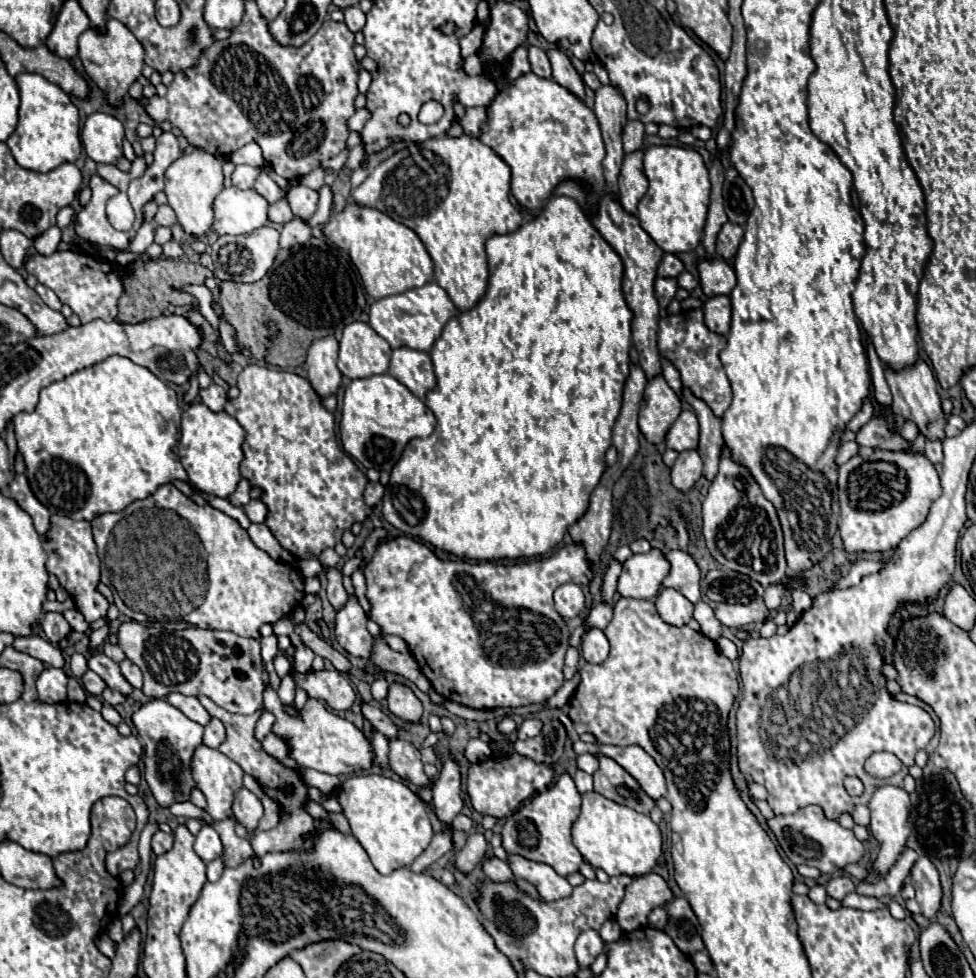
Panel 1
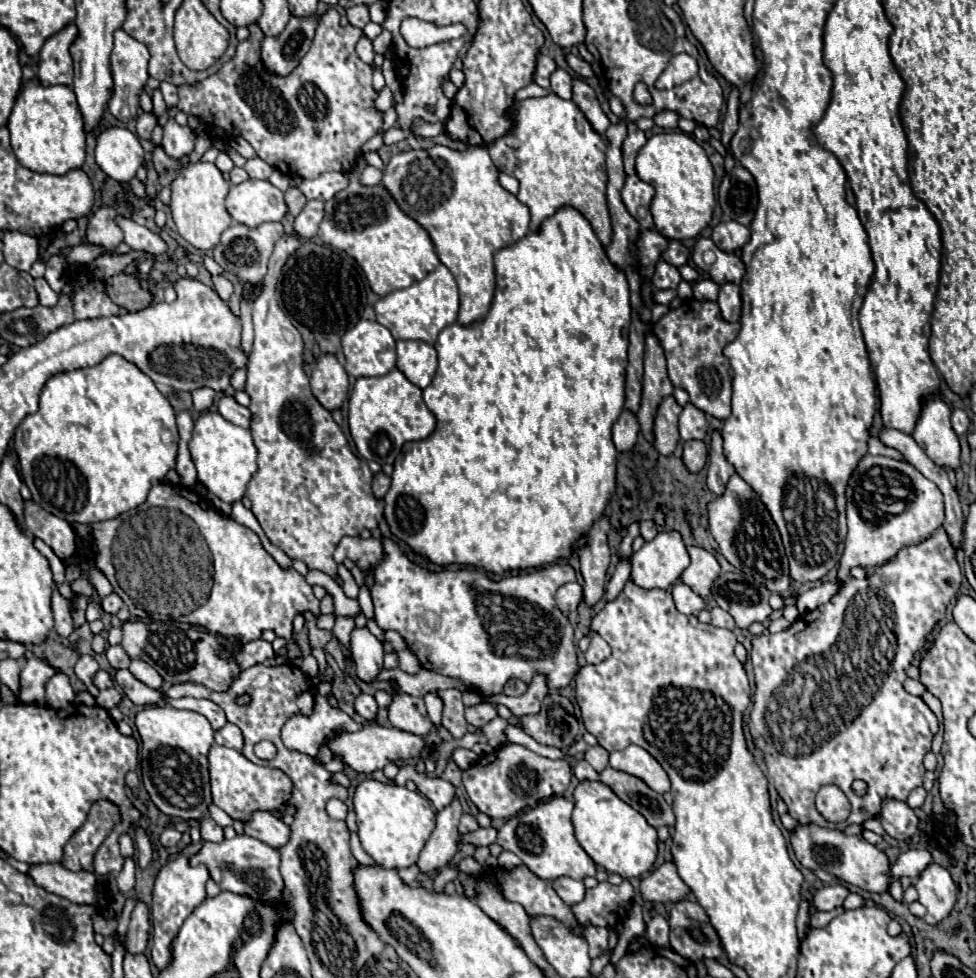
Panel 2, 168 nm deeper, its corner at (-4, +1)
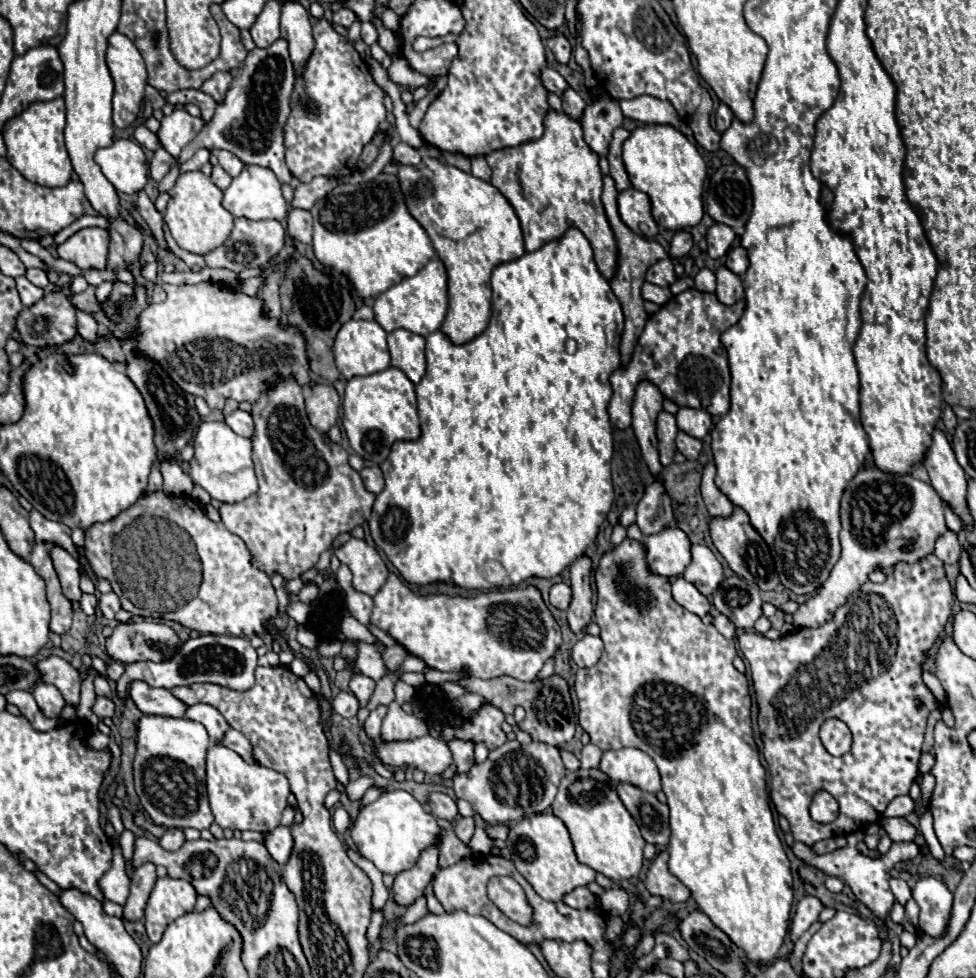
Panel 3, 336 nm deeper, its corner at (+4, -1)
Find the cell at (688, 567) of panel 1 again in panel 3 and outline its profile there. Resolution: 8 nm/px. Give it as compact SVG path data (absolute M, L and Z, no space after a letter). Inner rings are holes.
M694 544L692 546L692 562L682 574L688 582L692 582L704 596L710 596L720 582L724 580L722 562L708 546Z

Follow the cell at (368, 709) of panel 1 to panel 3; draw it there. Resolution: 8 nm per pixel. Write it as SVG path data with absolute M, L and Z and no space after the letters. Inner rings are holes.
M340 692L340 694L332 700L332 708L334 708L334 712L338 712L338 714L344 716L344 718L352 718L352 716L356 716L360 704L358 704L358 700L356 700L354 694L350 694L350 692Z

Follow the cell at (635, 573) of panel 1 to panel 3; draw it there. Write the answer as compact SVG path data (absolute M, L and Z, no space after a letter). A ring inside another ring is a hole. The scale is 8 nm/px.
M664 528L644 540L646 560L654 574L676 578L690 564L690 540L680 528Z

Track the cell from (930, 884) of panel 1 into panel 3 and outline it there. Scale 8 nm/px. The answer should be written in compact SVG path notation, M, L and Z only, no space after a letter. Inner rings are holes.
M932 876L920 878L912 890L912 896L920 906L918 930L932 938L944 936L954 900L948 886Z

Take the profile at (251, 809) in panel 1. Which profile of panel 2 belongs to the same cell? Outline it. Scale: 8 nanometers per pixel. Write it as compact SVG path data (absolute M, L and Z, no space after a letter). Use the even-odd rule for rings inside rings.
M256 810L252 818L244 822L244 832L252 838L258 838L270 844L272 848L280 848L282 844L288 842L288 836L290 836L290 828L266 810Z

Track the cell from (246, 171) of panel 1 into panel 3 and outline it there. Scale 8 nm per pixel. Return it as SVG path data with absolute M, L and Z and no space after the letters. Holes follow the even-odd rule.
M214 166L212 168L212 174L210 174L210 180L220 188L220 190L226 190L228 186L230 186L230 182L232 182L232 178L230 178L230 174L226 174L220 166Z

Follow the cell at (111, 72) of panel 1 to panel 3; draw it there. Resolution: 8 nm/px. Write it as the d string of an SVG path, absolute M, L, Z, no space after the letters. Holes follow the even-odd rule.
M114 32L108 38L106 64L108 64L110 74L114 78L114 98L112 98L114 124L116 124L116 128L132 126L136 122L138 114L140 114L142 100L144 100L144 86L146 86L146 80L148 80L148 74L146 74L146 68L144 68L144 60L142 60L138 48L132 44L132 40L128 40L120 32Z

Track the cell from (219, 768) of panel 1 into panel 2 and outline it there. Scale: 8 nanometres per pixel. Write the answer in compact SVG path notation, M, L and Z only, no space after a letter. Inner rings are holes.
M214 744L208 754L210 766L210 786L212 786L212 800L218 808L222 808L234 820L250 820L254 810L282 810L286 800L290 798L292 782L280 770L270 770L264 766L256 766L246 760L238 750Z

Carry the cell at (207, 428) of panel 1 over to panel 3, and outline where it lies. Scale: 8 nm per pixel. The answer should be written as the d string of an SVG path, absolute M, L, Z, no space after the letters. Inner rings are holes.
M204 422L194 436L194 458L190 476L218 502L242 502L258 488L252 464L252 442L232 432L226 422Z

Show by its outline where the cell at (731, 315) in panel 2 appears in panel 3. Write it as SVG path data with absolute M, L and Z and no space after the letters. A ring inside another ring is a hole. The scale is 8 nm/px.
M720 266L716 270L716 278L718 278L718 288L716 288L716 296L722 304L734 304L736 300L740 300L744 296L744 286L740 276L736 276L734 272L730 272L728 268Z

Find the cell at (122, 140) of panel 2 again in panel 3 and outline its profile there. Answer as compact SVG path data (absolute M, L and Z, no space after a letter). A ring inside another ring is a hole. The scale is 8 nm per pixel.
M114 140L112 146L96 152L96 162L118 192L136 194L148 184L146 154L132 140Z

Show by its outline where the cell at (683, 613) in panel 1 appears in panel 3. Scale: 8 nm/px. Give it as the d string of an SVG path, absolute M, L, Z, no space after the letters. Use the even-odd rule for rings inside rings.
M678 576L672 582L672 596L680 606L684 606L686 610L698 614L700 618L706 616L710 612L710 608L712 608L708 598L704 594L700 594L700 590L694 584L686 582L682 576Z

